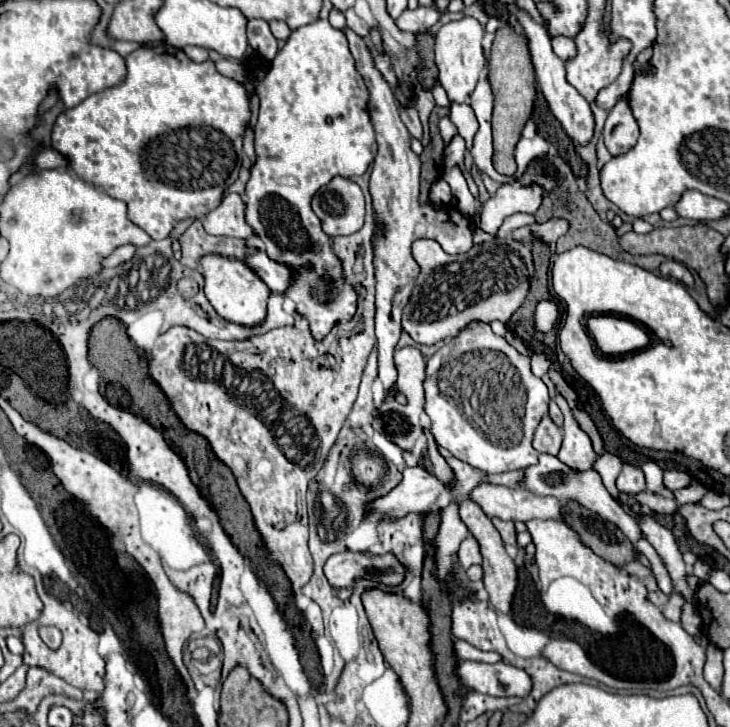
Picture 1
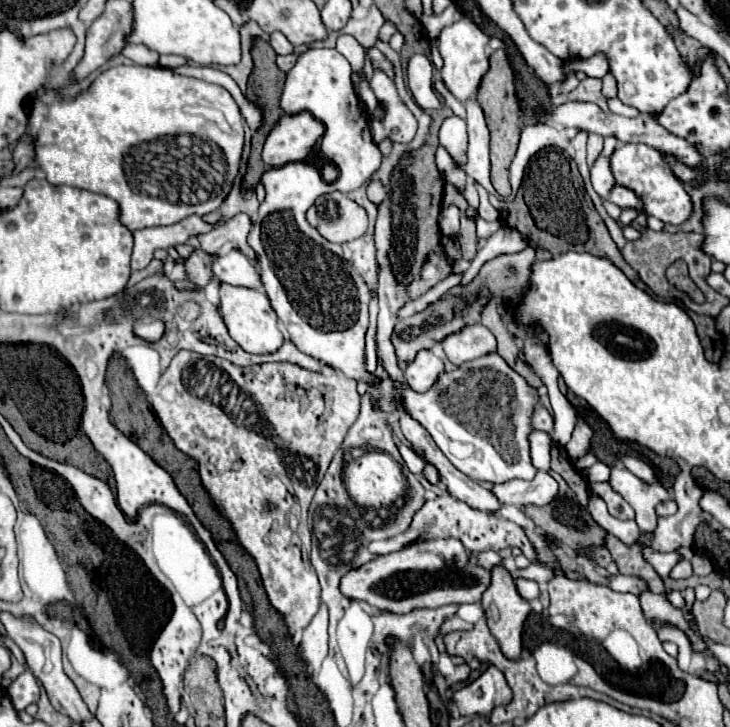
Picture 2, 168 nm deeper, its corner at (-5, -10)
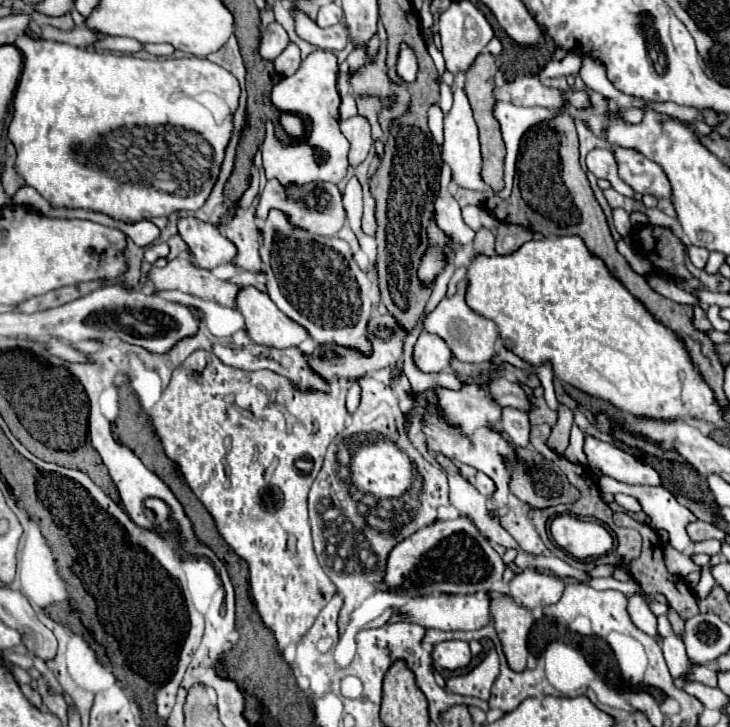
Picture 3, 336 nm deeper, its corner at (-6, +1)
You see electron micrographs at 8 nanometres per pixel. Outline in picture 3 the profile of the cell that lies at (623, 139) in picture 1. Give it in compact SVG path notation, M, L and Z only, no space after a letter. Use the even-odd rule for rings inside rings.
M615 148L615 160L619 166L619 178L635 192L651 194L655 198L671 196L671 184L657 162L625 148Z

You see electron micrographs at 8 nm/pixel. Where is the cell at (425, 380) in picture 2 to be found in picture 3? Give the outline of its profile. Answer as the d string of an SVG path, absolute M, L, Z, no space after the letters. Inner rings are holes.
M421 332L417 342L415 342L415 364L421 372L429 372L429 374L437 374L449 368L451 362L451 350L445 344L443 338L429 334L429 332Z

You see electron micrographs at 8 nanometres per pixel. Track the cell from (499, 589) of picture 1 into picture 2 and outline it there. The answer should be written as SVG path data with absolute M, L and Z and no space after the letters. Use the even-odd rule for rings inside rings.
M496 565L492 569L492 583L482 595L482 607L486 611L488 627L492 635L498 639L504 655L516 659L522 651L522 625L530 613L530 603L524 597L520 597L520 593L516 591L516 583L504 565Z

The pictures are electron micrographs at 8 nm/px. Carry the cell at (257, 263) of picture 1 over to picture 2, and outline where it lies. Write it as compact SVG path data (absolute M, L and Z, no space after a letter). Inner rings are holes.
M230 251L226 255L218 255L212 269L214 269L214 275L224 283L242 285L242 287L250 287L250 289L258 289L258 291L264 289L256 265L240 251Z

